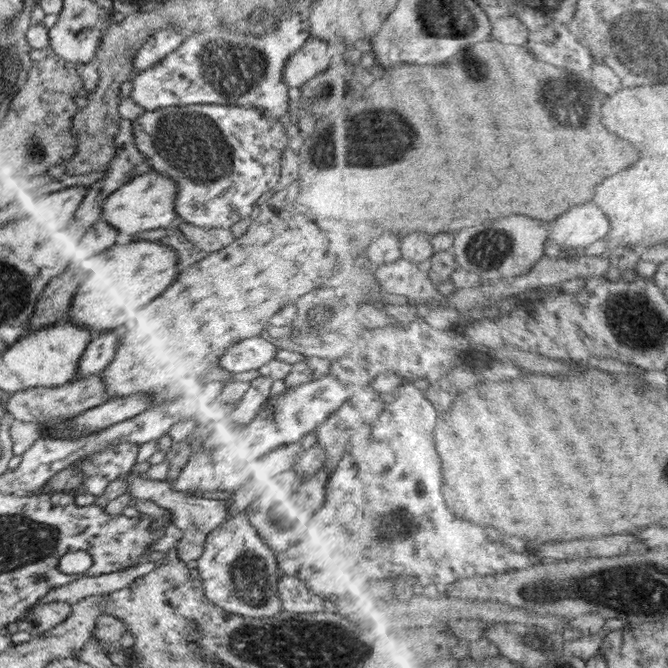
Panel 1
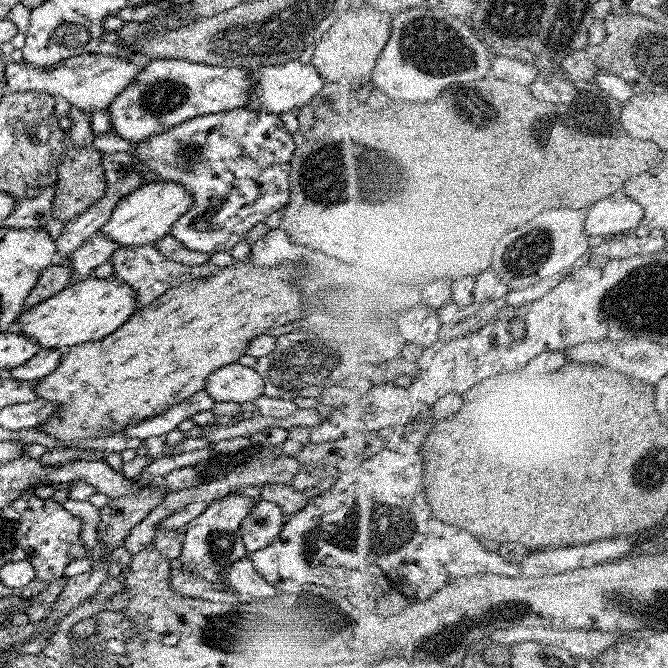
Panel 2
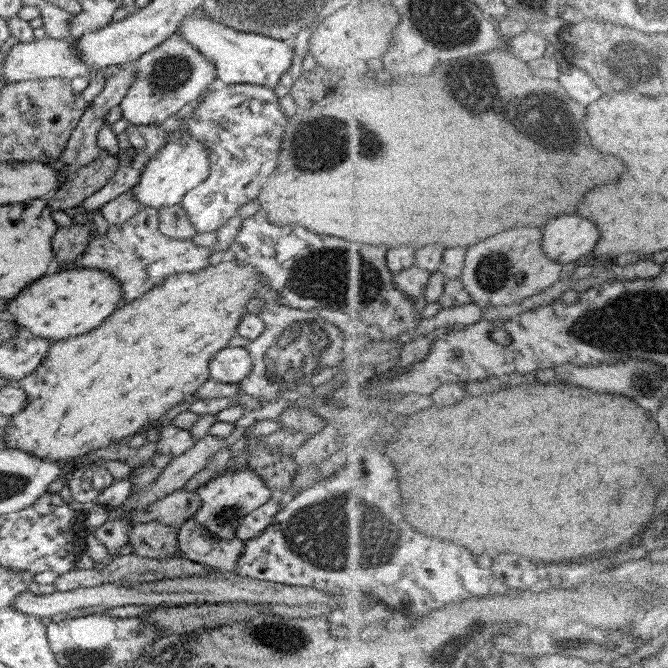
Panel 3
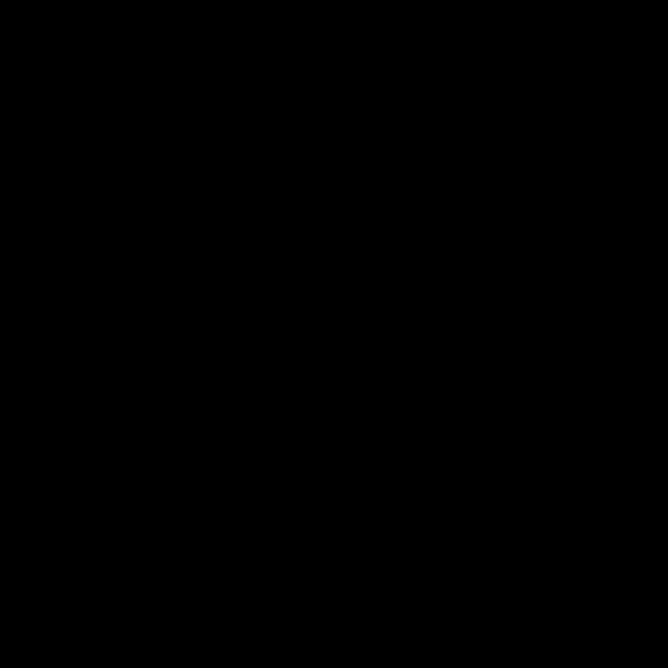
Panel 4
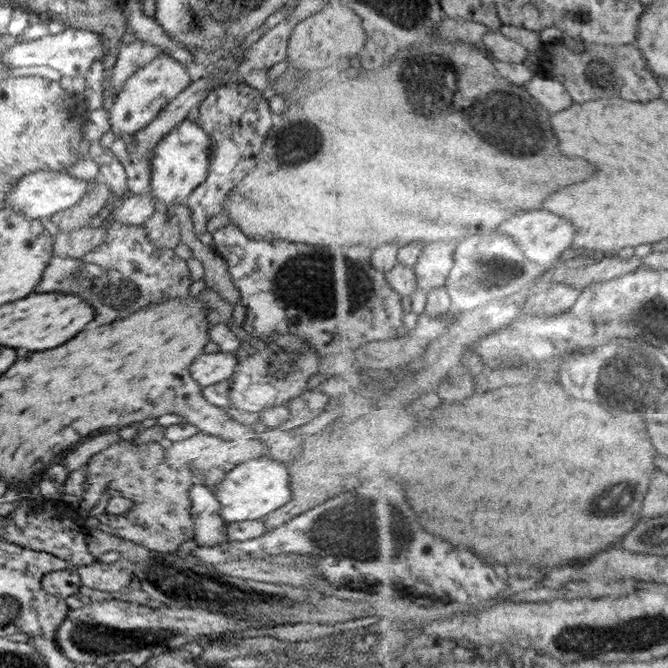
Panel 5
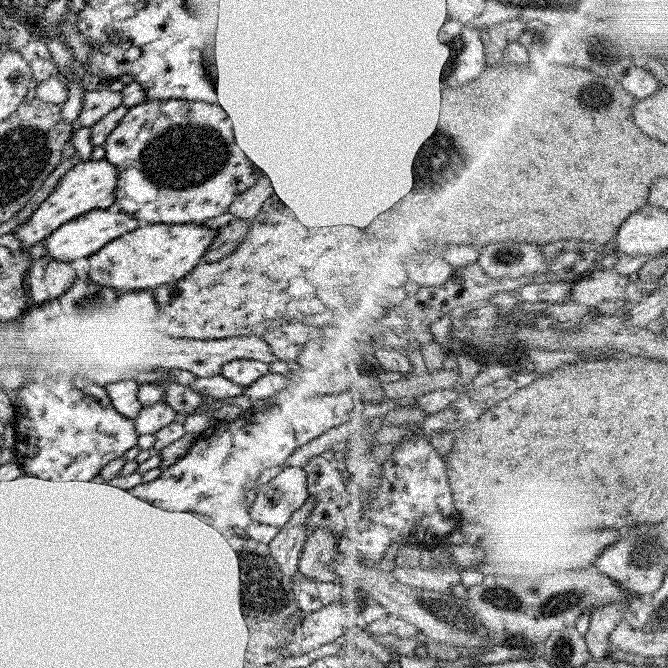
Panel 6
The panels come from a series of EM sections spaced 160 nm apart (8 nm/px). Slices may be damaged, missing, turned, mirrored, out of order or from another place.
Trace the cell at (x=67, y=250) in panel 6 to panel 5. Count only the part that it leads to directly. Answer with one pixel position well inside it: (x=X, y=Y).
(x=182, y=160)

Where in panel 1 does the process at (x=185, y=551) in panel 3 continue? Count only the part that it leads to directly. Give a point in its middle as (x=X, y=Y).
(x=296, y=600)

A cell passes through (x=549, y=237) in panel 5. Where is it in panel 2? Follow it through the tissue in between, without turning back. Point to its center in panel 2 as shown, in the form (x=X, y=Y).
(x=616, y=214)

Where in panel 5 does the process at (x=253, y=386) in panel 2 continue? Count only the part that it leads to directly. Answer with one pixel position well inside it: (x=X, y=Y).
(x=208, y=370)

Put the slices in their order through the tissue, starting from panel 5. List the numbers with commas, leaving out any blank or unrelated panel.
5, 3, 2, 1, 6

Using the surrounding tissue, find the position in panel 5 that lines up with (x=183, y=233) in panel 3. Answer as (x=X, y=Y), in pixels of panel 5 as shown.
(x=181, y=243)

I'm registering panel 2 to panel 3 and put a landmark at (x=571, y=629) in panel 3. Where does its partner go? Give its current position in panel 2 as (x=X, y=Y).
(x=572, y=624)

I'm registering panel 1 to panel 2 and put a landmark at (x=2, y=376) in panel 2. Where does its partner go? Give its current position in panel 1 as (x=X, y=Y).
(x=35, y=388)

